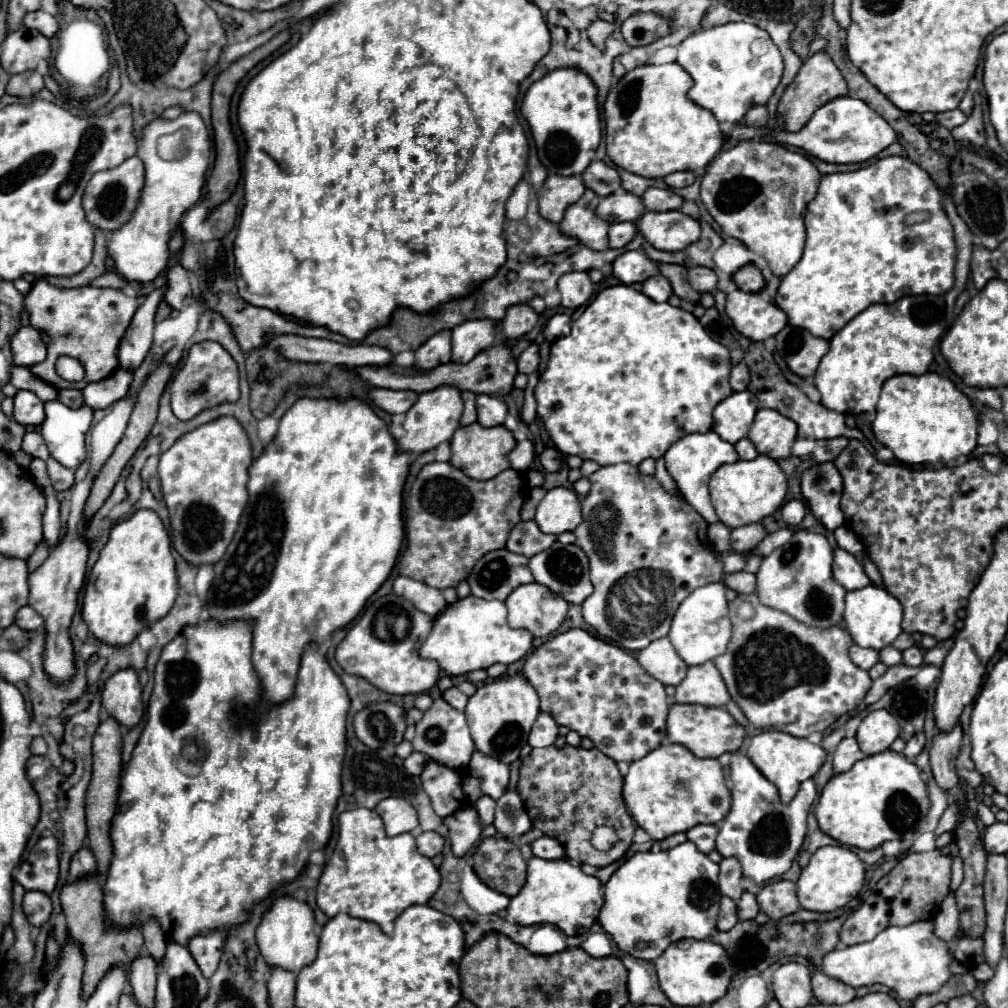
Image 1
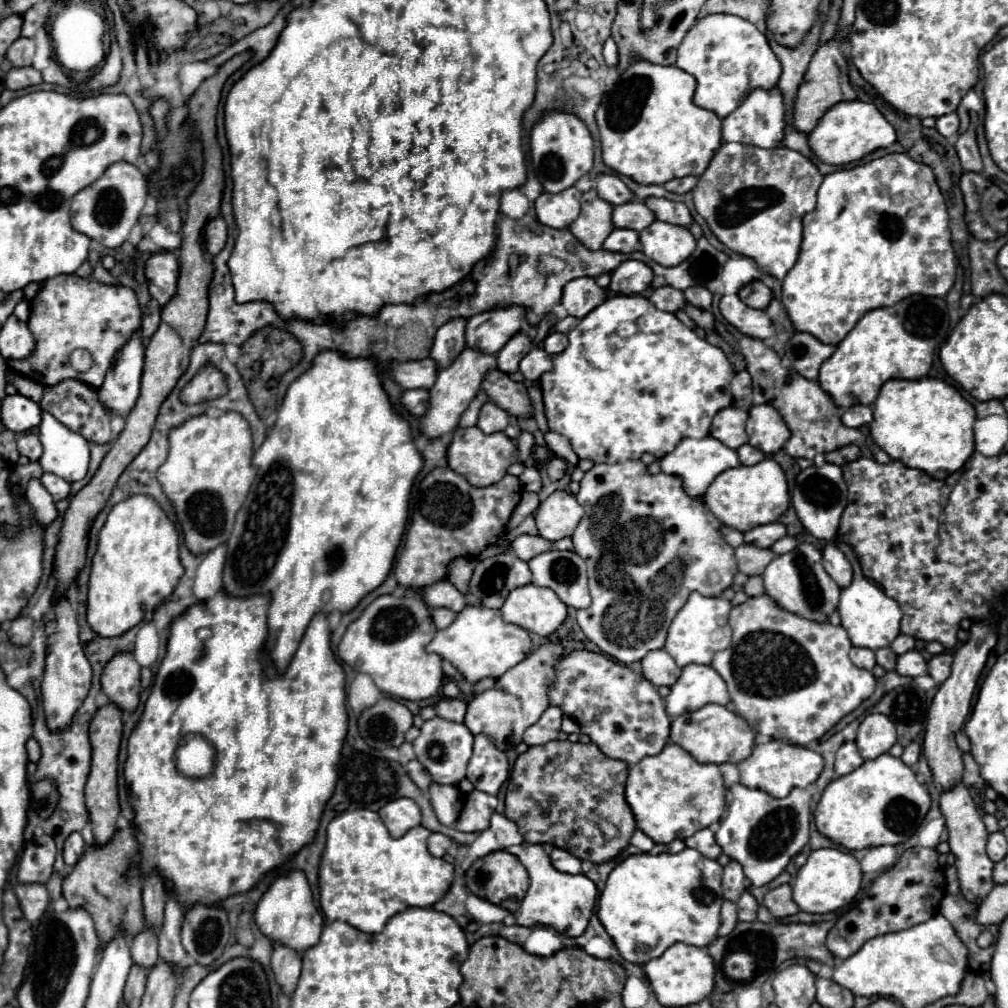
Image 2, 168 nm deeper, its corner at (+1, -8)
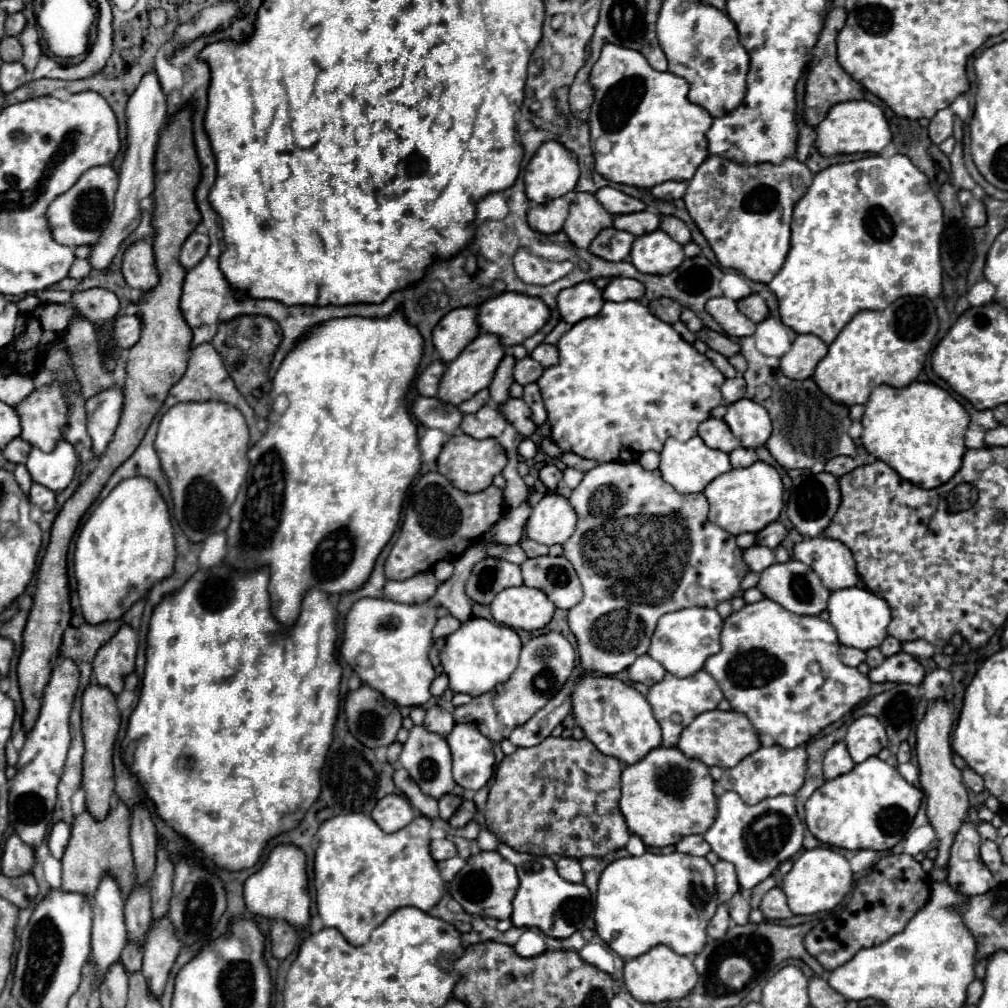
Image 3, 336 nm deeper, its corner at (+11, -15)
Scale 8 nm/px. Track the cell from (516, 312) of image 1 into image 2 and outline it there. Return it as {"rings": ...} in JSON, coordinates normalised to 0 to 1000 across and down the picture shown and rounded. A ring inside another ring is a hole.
{"rings":[[[513,330],[495,350],[493,350],[493,364],[495,368],[507,372],[515,368],[517,356],[527,348],[527,336],[521,330]]]}

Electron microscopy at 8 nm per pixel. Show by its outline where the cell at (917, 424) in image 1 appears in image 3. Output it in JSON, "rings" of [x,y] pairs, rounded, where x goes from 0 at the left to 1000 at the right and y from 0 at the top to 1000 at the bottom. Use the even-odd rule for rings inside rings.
{"rings":[[[904,379],[900,385],[886,385],[886,383],[870,383],[860,401],[856,411],[856,433],[854,438],[862,450],[870,456],[882,460],[894,474],[902,476],[914,484],[930,484],[943,476],[947,468],[953,464],[953,456],[957,450],[957,427],[961,423],[959,407],[936,385],[920,379]]]}

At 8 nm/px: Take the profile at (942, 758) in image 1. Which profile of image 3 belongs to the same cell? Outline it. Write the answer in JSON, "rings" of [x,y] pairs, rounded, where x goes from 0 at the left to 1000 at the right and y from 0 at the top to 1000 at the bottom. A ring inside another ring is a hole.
{"rings":[[[955,815],[951,821],[941,849],[939,875],[955,889],[969,889],[985,881],[985,867],[971,851],[973,829],[963,815]]]}

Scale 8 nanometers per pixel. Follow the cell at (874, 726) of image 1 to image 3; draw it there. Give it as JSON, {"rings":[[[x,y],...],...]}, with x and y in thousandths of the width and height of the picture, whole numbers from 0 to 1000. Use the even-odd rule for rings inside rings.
{"rings":[[[854,710],[842,720],[838,738],[846,756],[852,758],[864,750],[870,750],[880,740],[878,722],[868,710]]]}

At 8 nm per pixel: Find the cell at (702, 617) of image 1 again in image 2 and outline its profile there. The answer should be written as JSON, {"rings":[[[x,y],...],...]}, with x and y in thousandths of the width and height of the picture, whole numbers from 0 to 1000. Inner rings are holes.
{"rings":[[[688,588],[684,592],[684,596],[670,610],[670,614],[664,622],[662,638],[658,644],[670,654],[670,658],[674,662],[680,662],[684,658],[703,660],[707,650],[711,646],[721,644],[725,638],[725,622],[723,622],[725,602],[727,600],[717,592],[697,592],[693,588]]]}

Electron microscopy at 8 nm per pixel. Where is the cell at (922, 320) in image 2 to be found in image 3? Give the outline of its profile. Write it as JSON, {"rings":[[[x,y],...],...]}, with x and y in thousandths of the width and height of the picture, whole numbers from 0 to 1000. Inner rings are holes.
{"rings":[[[892,296],[886,302],[882,302],[878,308],[874,310],[866,310],[866,308],[858,308],[852,310],[836,327],[834,331],[828,335],[828,339],[822,343],[820,353],[811,361],[807,377],[813,381],[813,385],[830,401],[838,401],[838,403],[846,403],[846,401],[858,401],[864,387],[872,381],[880,381],[880,383],[888,383],[888,385],[896,385],[902,383],[912,369],[916,367],[918,361],[918,353],[926,343],[928,331],[932,325],[932,317],[928,312],[928,304],[924,298],[920,296]]]}

